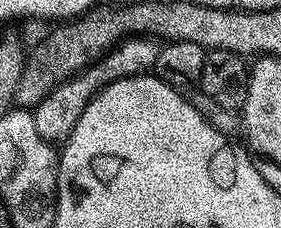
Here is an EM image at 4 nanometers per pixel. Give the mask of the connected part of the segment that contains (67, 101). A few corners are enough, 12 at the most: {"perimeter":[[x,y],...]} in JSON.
{"perimeter":[[152,36],[126,37],[31,110],[39,135],[64,143],[112,81],[148,74]]}

